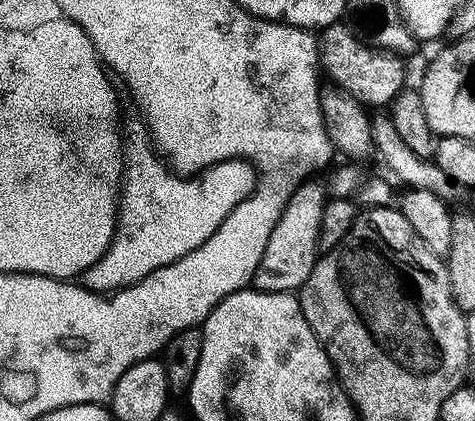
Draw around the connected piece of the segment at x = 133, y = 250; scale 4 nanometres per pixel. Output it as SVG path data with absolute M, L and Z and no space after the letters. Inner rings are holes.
M124 109L121 114L123 139L123 177L121 193L117 203L115 235L107 249L87 270L81 274L82 285L96 294L109 294L139 283L155 270L192 253L218 230L218 226L238 205L246 203L247 197L255 191L257 177L254 166L246 158L225 159L215 162L194 176L180 176L157 153L151 140L151 131L143 121L140 111Z

